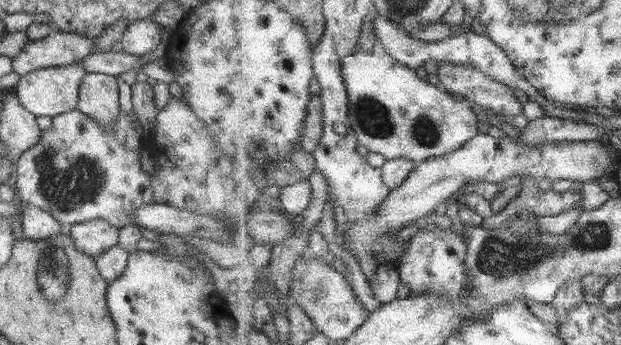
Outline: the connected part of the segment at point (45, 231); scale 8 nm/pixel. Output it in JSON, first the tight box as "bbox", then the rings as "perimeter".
{"bbox":[16,204,62,241],"perimeter":[[[20,204],[16,209],[20,211],[23,238],[36,241],[62,232],[61,225],[48,212],[29,204]]]}

